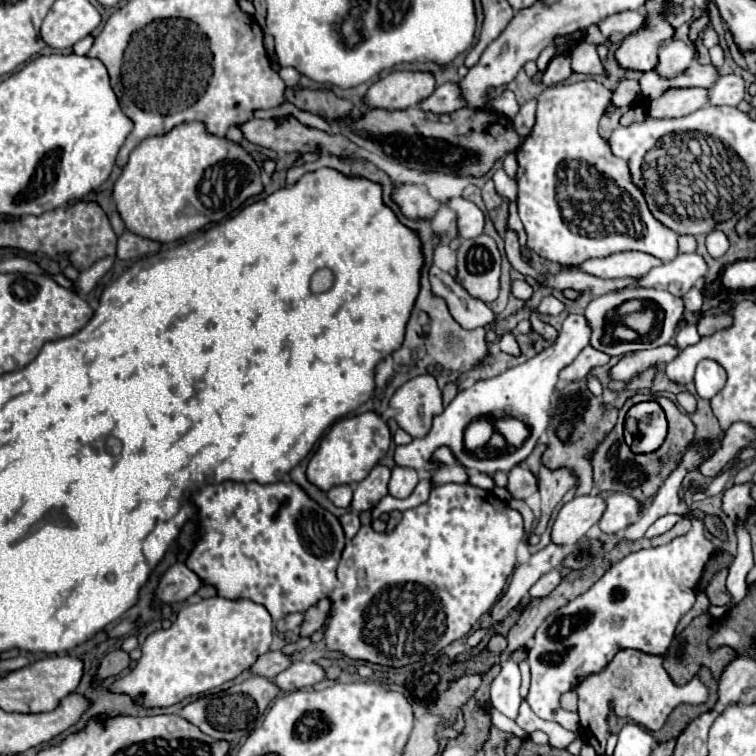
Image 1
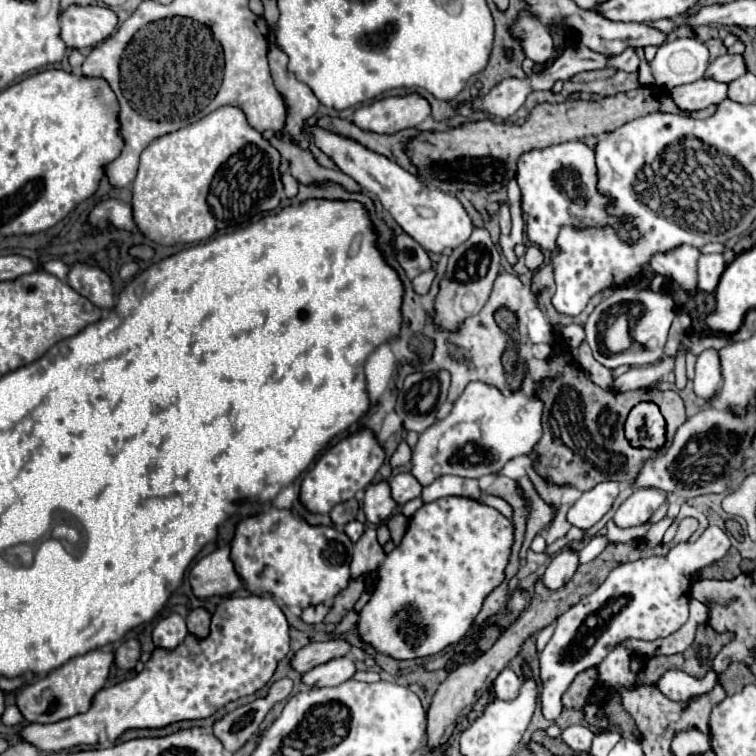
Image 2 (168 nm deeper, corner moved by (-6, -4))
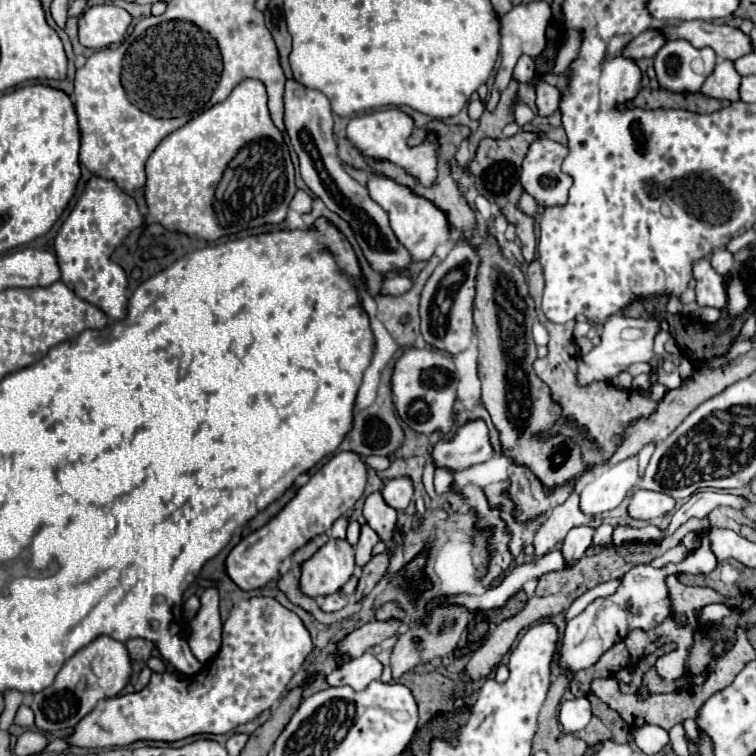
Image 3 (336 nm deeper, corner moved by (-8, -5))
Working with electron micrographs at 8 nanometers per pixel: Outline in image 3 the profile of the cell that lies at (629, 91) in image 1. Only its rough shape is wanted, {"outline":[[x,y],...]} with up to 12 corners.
{"outline":[[655,28],[625,46],[629,60],[653,58],[665,40]]}

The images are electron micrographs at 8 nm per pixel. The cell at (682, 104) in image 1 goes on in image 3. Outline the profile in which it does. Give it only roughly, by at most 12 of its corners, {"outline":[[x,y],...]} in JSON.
{"outline":[[723,60],[699,92],[709,98],[739,100],[741,76]]}

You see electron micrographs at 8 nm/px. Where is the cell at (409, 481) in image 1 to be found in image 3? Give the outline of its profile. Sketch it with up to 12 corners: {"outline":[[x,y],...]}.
{"outline":[[409,476],[387,480],[381,494],[395,510],[413,500]]}

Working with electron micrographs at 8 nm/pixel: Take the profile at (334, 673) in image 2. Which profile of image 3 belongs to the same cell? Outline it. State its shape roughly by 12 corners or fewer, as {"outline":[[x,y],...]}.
{"outline":[[373,654],[339,664],[325,680],[329,686],[363,690],[381,676]]}

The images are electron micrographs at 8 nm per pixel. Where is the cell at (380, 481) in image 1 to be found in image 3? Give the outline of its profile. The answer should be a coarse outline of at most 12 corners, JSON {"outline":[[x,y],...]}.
{"outline":[[381,492],[367,496],[363,516],[383,542],[393,538],[397,512]]}

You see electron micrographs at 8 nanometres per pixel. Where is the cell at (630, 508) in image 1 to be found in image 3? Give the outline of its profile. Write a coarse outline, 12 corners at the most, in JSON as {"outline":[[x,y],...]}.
{"outline":[[635,490],[629,516],[651,522],[675,508],[663,492]]}

